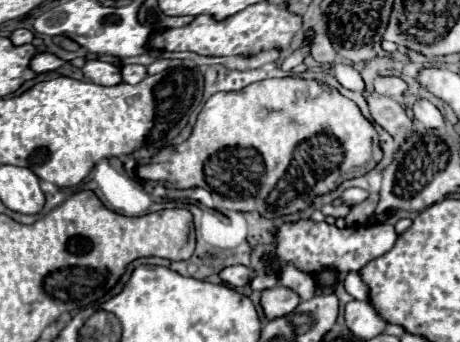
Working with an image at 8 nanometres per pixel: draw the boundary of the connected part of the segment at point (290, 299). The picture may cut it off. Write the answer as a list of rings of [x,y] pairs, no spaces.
[[[274,286],[274,288],[262,290],[262,296],[260,296],[260,306],[268,320],[290,314],[298,304],[300,304],[298,294],[284,286]]]

